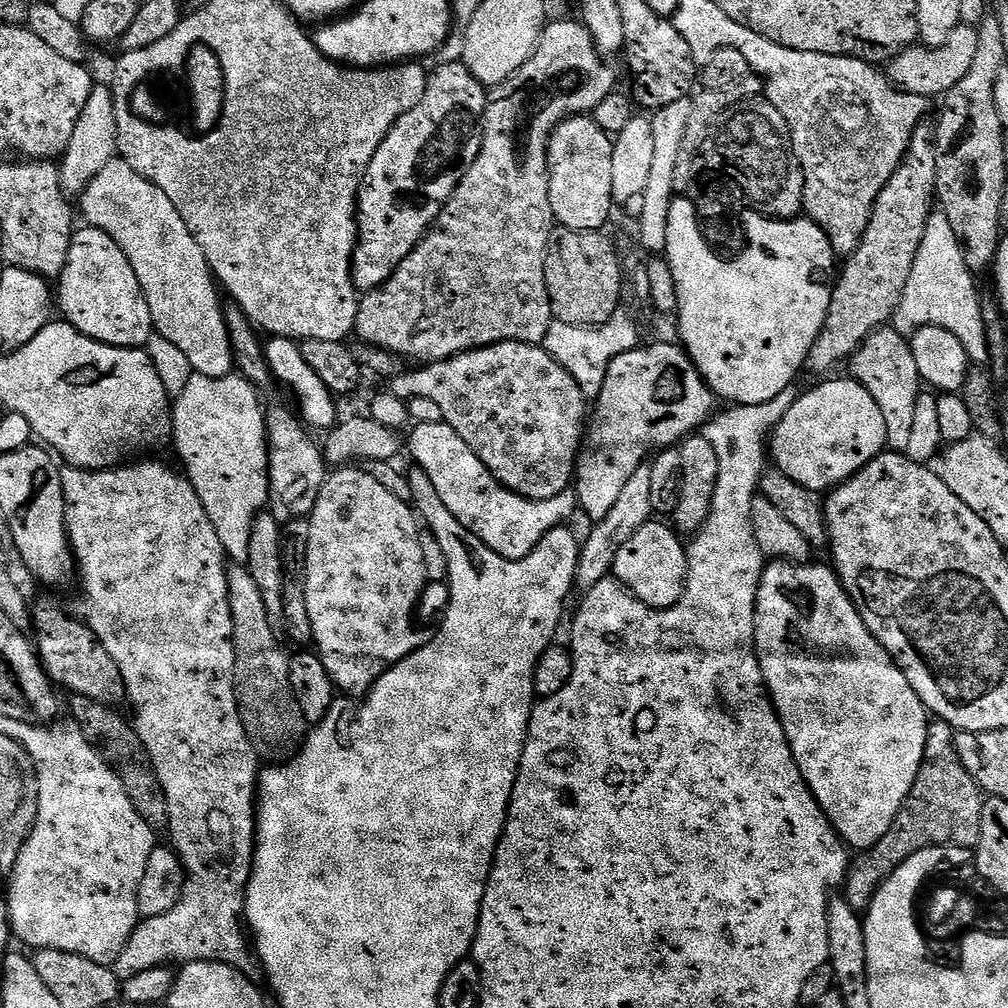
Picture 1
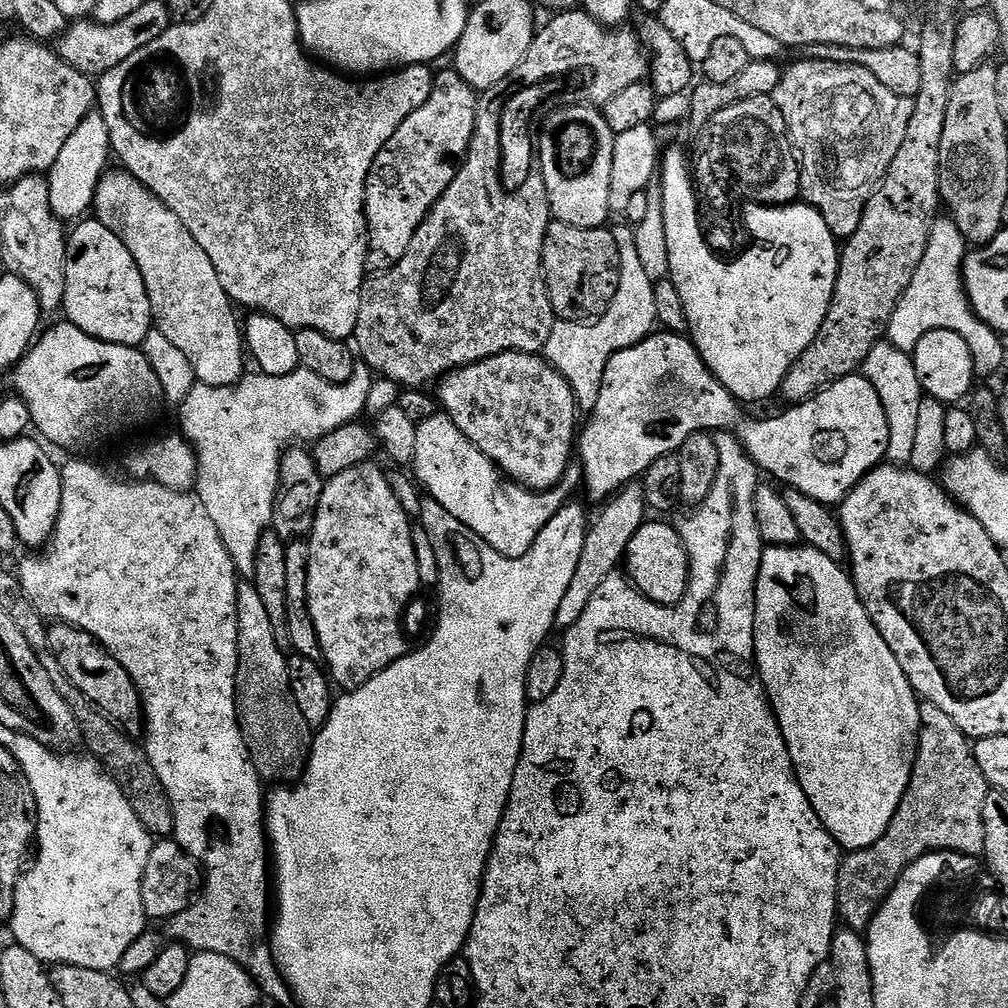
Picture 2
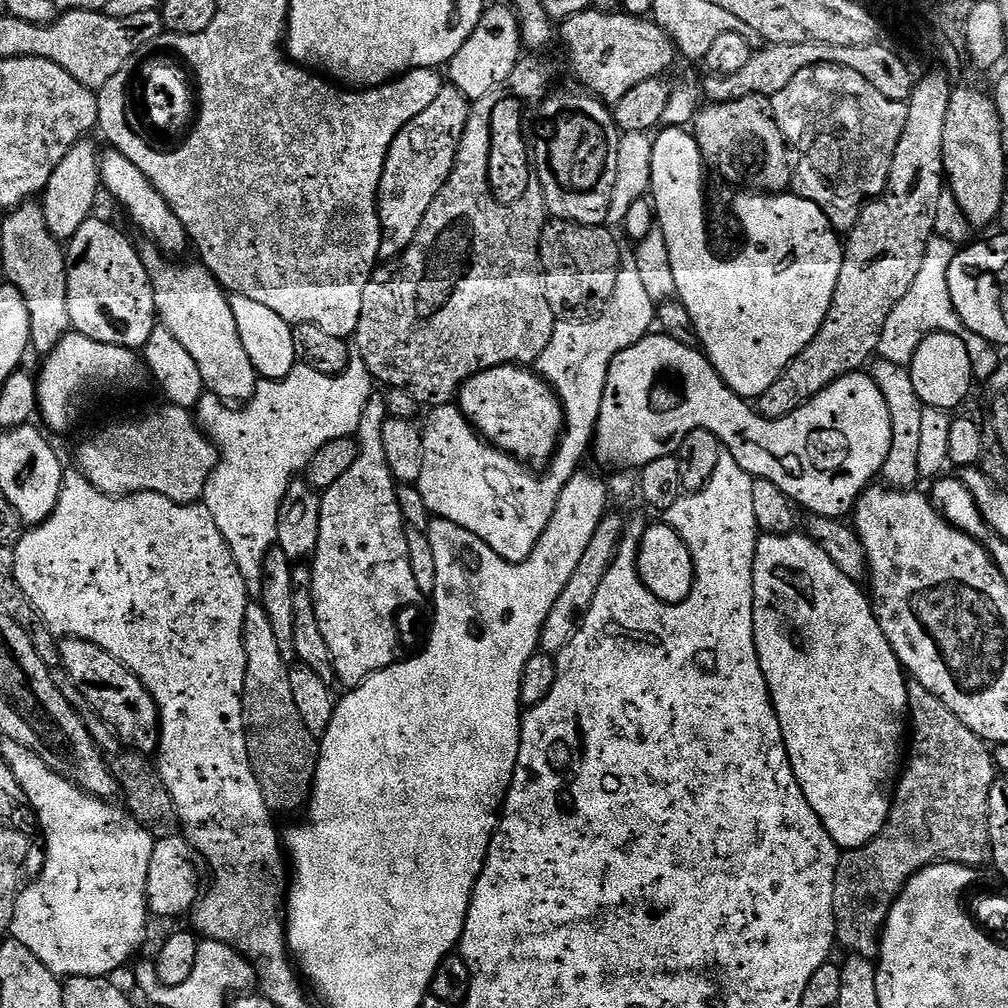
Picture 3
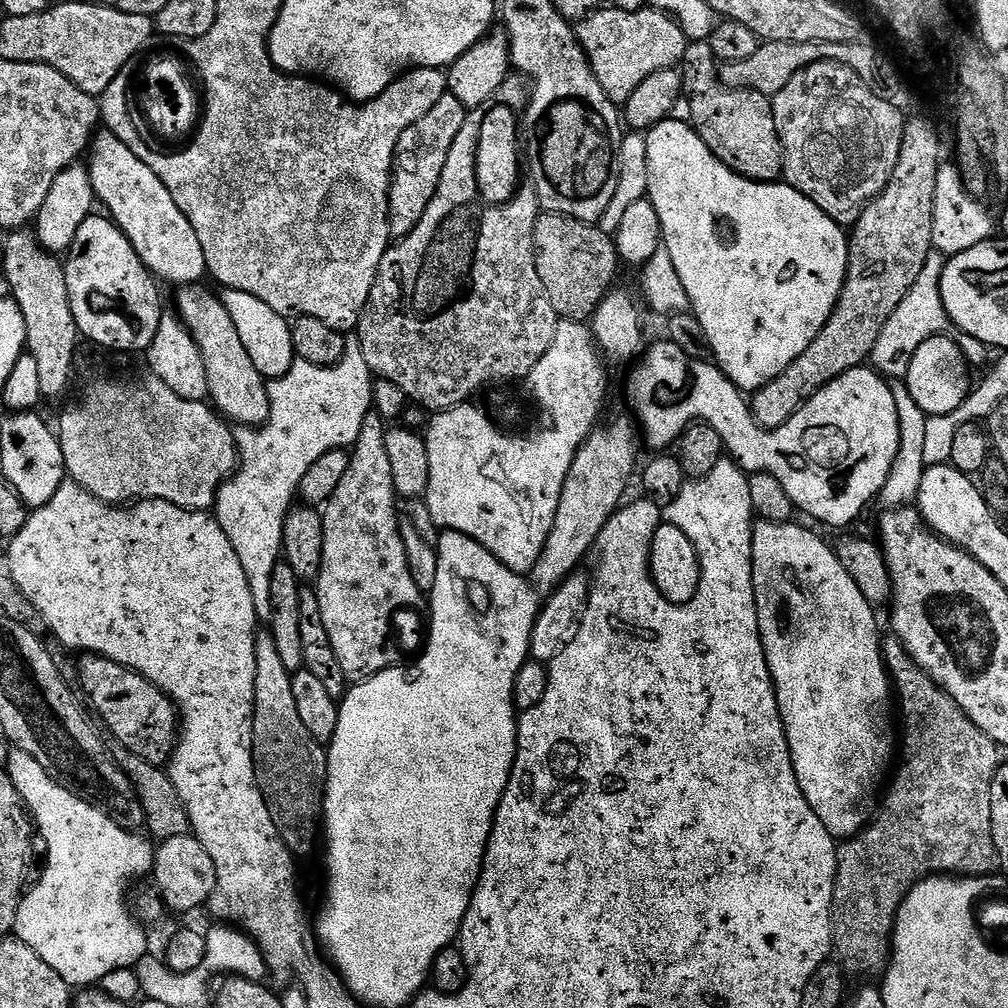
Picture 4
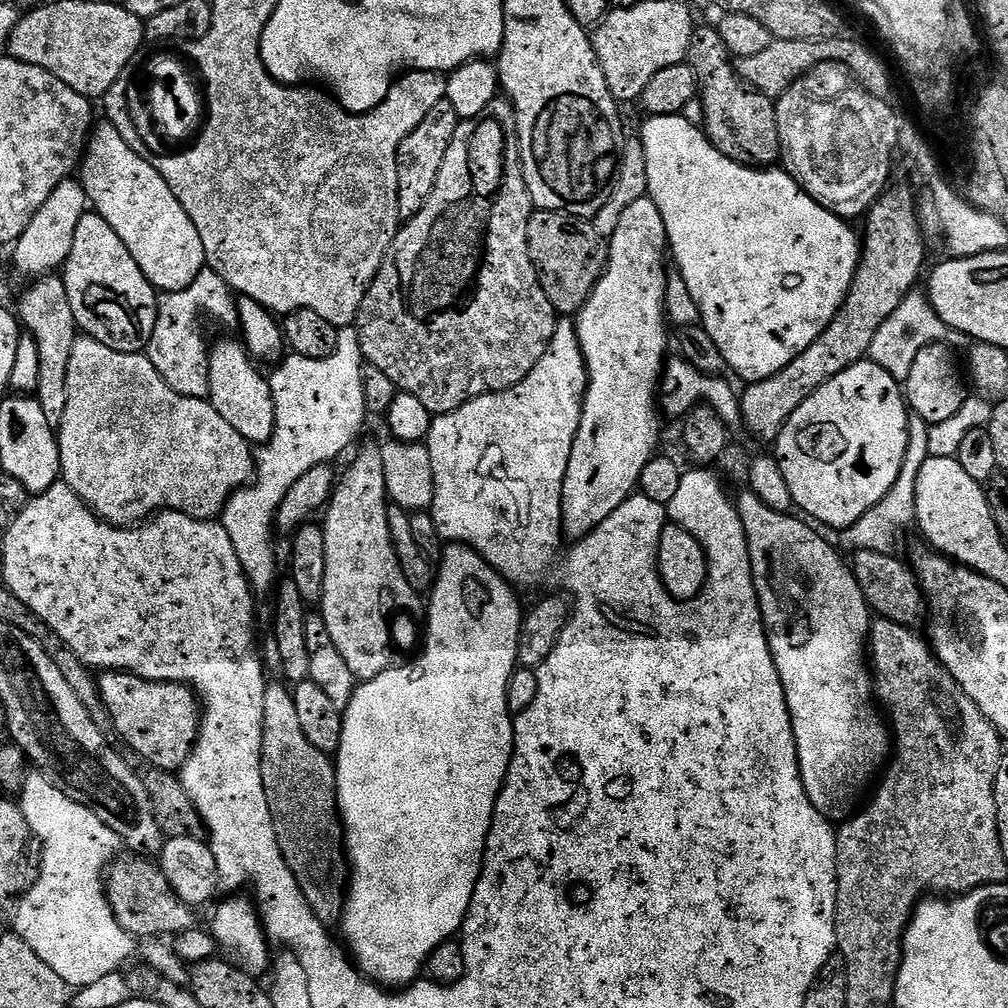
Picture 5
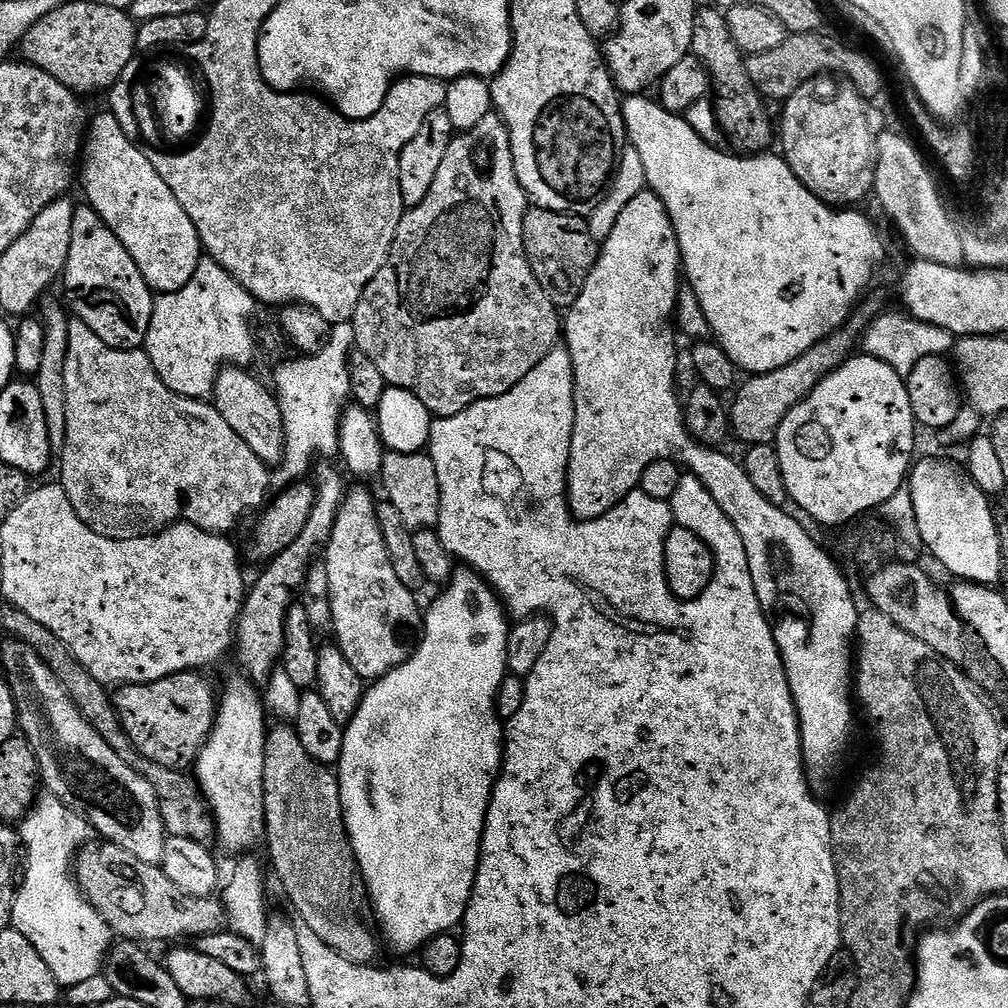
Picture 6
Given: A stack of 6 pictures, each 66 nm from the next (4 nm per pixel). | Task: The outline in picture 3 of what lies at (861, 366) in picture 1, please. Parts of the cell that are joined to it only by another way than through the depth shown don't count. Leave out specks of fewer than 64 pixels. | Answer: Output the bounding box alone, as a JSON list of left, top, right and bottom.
[870,358,925,490]

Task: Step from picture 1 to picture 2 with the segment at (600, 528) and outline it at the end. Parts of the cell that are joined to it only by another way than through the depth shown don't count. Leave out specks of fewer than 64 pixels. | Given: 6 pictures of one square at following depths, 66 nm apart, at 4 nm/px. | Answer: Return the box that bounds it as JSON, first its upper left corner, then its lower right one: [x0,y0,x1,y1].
[556,483,646,630]

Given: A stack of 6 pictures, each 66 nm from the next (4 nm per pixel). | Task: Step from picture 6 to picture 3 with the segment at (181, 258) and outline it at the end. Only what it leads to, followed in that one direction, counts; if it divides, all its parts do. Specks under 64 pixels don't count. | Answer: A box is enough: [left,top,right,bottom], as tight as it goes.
[100,147,190,256]

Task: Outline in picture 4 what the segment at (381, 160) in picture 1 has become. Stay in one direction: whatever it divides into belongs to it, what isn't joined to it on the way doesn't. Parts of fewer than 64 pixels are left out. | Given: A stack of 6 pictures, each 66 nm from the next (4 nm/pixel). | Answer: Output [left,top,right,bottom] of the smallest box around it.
[388,94,466,238]

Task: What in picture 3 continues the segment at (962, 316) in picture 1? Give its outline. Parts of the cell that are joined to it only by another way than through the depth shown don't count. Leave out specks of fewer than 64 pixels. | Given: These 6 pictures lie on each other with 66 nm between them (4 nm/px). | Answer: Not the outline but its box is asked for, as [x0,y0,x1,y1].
[877,235,1002,382]

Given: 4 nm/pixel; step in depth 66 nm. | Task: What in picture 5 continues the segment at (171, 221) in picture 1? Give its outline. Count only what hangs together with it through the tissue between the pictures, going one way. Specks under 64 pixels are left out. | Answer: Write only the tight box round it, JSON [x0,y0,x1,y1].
[208,339,276,446]

